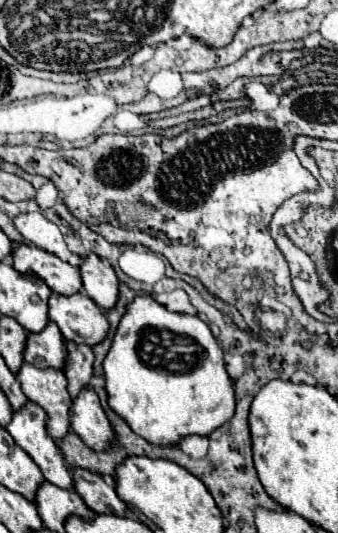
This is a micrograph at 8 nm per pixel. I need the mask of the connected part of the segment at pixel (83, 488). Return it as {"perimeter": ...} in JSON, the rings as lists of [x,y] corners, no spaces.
{"perimeter":[[[72,468],[74,490],[80,494],[84,504],[94,512],[116,512],[116,516],[124,516],[124,502],[116,496],[112,486],[106,486],[100,474],[94,474],[84,468]]]}

